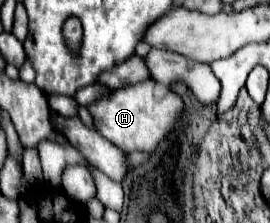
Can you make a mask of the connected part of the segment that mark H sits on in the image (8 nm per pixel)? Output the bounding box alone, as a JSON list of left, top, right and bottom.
[88,82,184,152]

